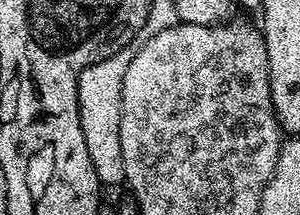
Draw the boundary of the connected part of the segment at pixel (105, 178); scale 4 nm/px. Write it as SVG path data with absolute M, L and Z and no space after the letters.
M127 43L120 51L102 57L96 63L87 67L78 76L78 115L80 127L84 131L84 143L88 143L88 159L92 159L92 167L96 171L99 182L103 186L119 185L126 180L124 175L124 159L120 155L120 111L122 110L122 80L124 71L128 71L128 63L132 63L135 46Z

